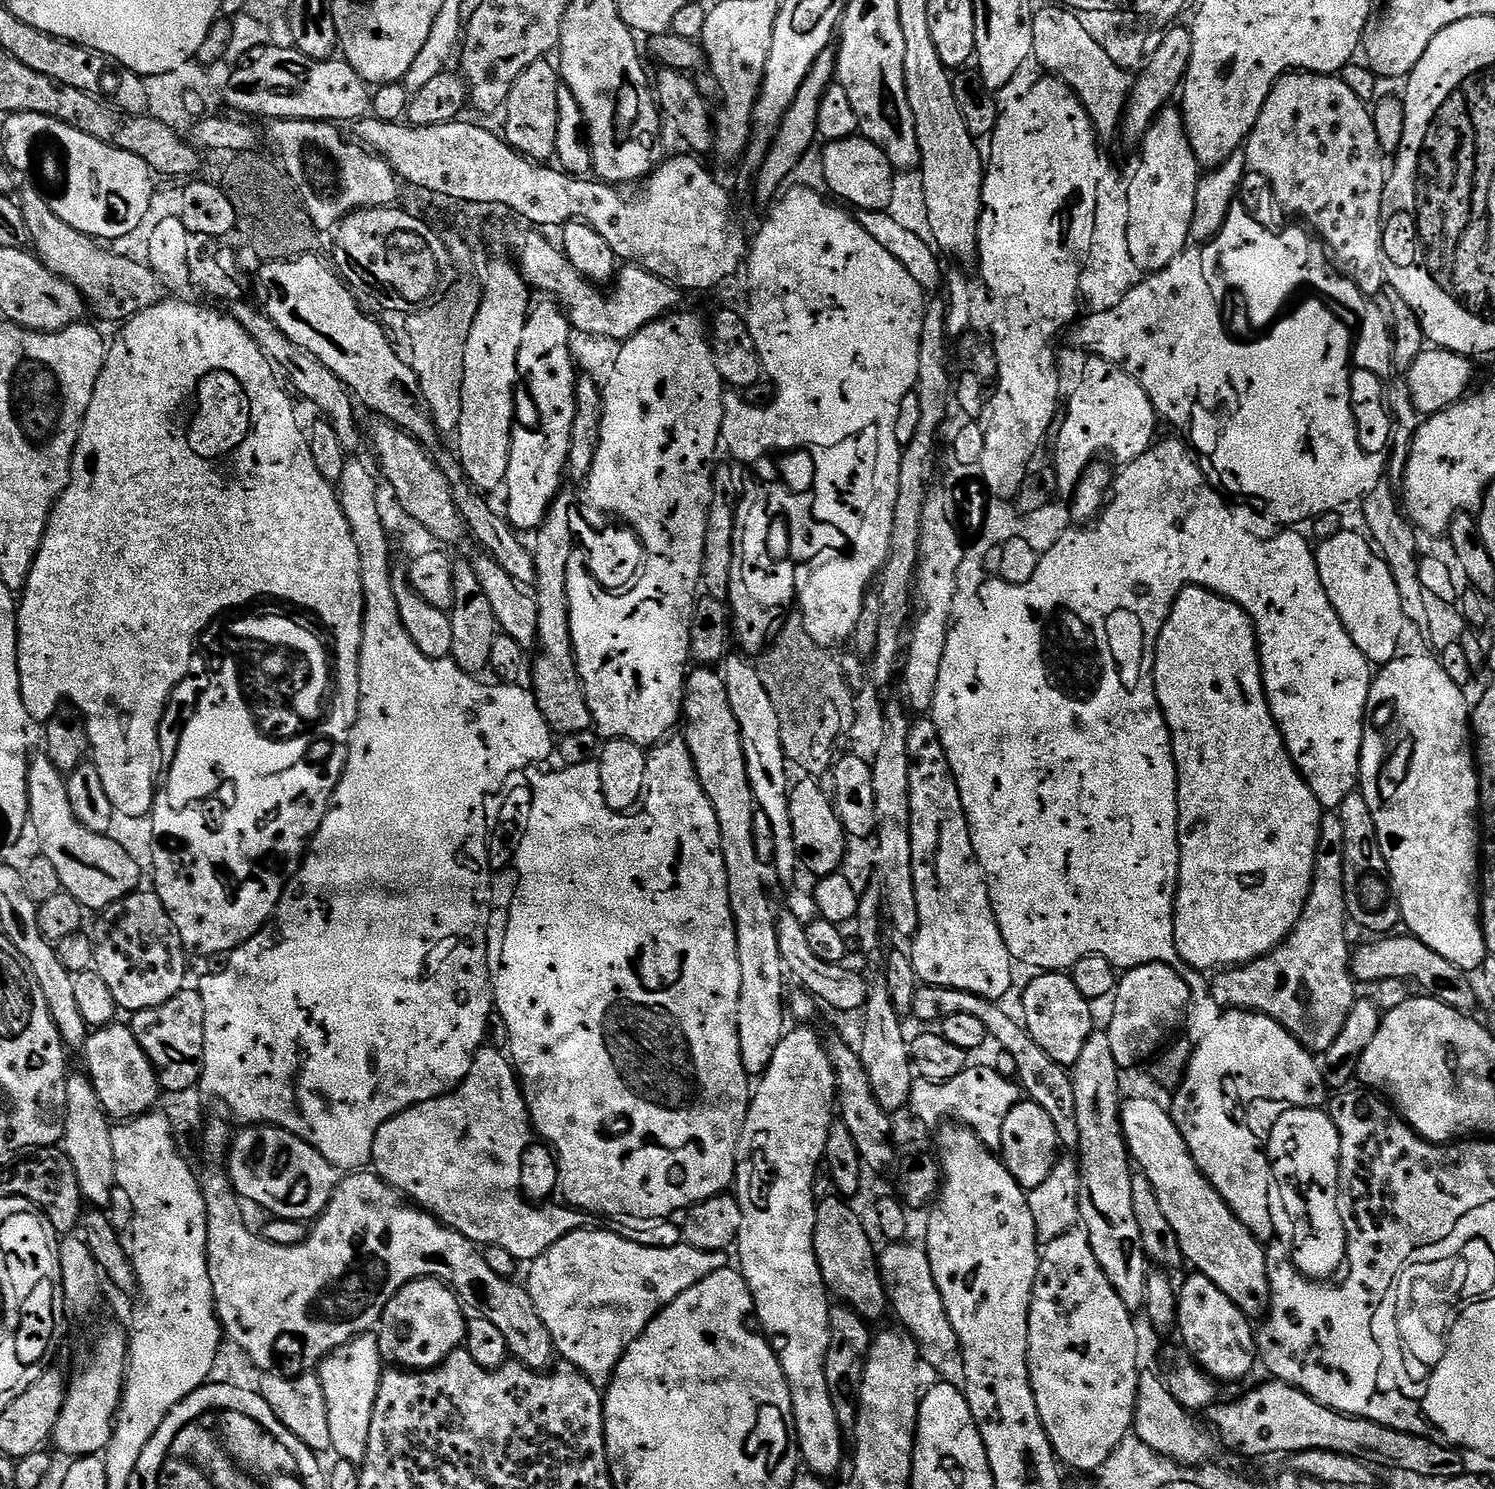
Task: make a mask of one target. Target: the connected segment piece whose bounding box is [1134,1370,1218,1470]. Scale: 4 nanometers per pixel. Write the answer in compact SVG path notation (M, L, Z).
M1147 1370L1141 1371L1134 1434L1150 1450L1162 1457L1171 1458L1177 1465L1185 1464L1188 1470L1195 1470L1208 1464L1213 1459L1212 1455L1215 1454L1216 1448L1218 1449L1213 1433L1203 1423L1200 1425L1192 1416L1195 1415L1189 1409L1182 1407L1174 1398L1174 1394L1170 1394L1170 1390L1157 1373L1155 1376Z

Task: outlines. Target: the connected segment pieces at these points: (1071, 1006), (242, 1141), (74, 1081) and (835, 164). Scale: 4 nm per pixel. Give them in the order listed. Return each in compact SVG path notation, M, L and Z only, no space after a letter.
M1067 971L1040 972L1033 975L1026 986L1025 996L1021 998L1024 1007L1023 1025L1028 1029L1030 1038L1054 1058L1062 1067L1071 1069L1082 1055L1082 1046L1090 1038L1093 1026L1088 999L1082 996Z
M271 1126L241 1127L232 1141L227 1170L237 1196L261 1204L281 1220L315 1221L328 1209L338 1183L337 1169L318 1150L294 1133Z
M73 1071L66 1082L66 1118L64 1119L64 1139L62 1147L78 1174L78 1186L85 1201L93 1209L104 1210L112 1203L112 1191L116 1186L116 1167L114 1166L113 1125L105 1114L98 1090L83 1071Z
M863 138L834 140L825 143L823 147L824 180L837 201L862 211L882 211L890 208L891 191L894 190L894 169L881 148Z

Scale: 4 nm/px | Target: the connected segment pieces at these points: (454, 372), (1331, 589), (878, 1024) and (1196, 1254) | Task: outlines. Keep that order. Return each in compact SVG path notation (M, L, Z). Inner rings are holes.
M460 280L444 297L439 297L440 304L433 303L407 317L410 339L414 344L412 369L422 386L434 422L444 434L455 433L460 426L466 338L470 338L470 326L474 326L474 318L480 309L480 293L477 285L475 288L470 281Z
M1336 532L1320 545L1317 543L1314 551L1318 578L1322 578L1330 606L1334 606L1354 646L1362 650L1373 666L1383 666L1395 660L1401 651L1400 639L1406 629L1402 598L1398 598L1398 582L1394 582L1390 566L1378 555L1369 537L1359 536L1356 532Z
M883 978L877 979L868 989L868 1003L862 1009L864 1016L864 1037L858 1043L858 1051L870 1074L870 1084L874 1086L874 1096L890 1114L899 1108L907 1109L912 1099L914 1069L910 1055L909 1037L904 1037L905 1021L896 1013L890 998L888 984Z
M1136 1096L1133 1100L1123 1101L1120 1121L1124 1141L1128 1143L1128 1155L1135 1167L1150 1178L1150 1186L1154 1186L1154 1194L1158 1194L1162 1214L1166 1214L1166 1222L1170 1222L1178 1238L1178 1246L1182 1246L1185 1261L1193 1264L1192 1268L1197 1273L1210 1278L1246 1317L1267 1316L1272 1307L1269 1253L1265 1245L1256 1240L1242 1222L1238 1222L1222 1194L1218 1194L1202 1170L1198 1170L1171 1111L1148 1096Z

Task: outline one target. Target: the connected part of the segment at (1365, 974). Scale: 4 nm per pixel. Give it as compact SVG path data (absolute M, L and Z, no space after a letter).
M1388 934L1383 938L1376 938L1373 944L1364 944L1360 949L1352 952L1352 979L1364 984L1376 984L1379 980L1413 980L1417 989L1433 996L1451 1008L1460 1012L1471 1013L1476 1004L1476 992L1472 989L1469 973L1464 972L1454 962L1446 962L1442 954L1434 954L1430 946L1417 940L1411 934L1396 936Z

